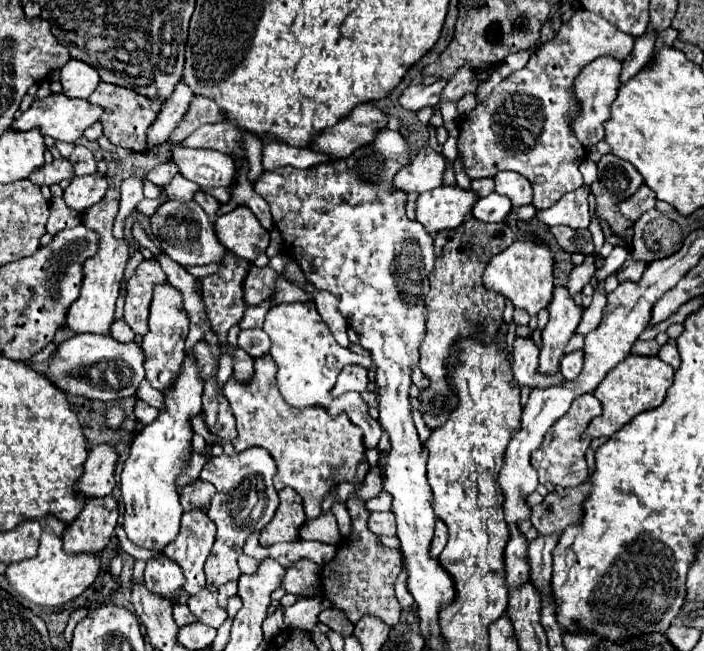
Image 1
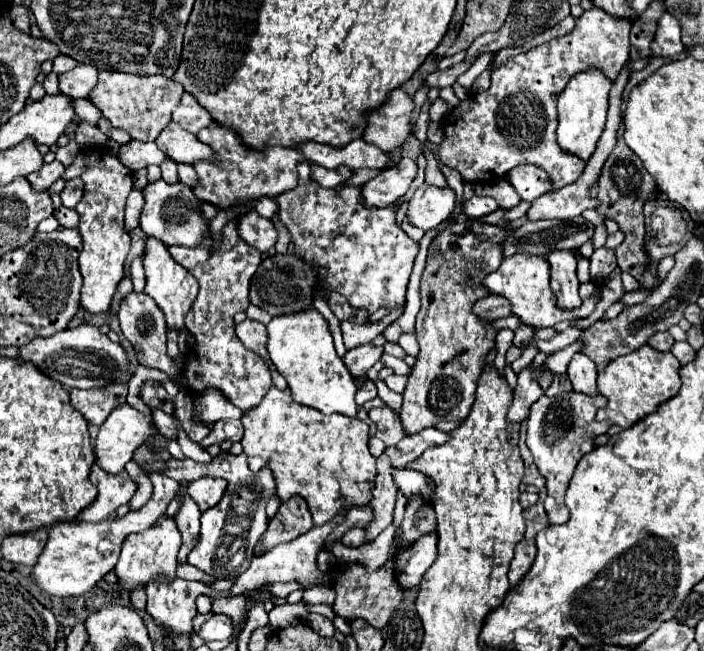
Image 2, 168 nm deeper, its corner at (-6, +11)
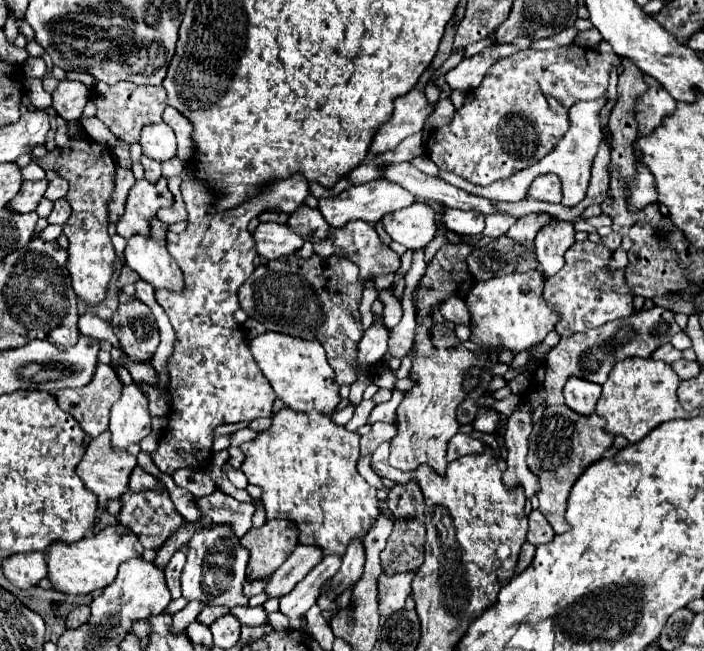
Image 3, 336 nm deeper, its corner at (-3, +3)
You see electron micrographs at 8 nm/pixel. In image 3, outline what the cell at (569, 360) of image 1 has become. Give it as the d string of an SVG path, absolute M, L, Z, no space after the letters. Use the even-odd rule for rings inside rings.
M578 377L568 379L564 387L566 405L578 415L592 415L594 405L600 397L600 385L592 385L590 381L580 381Z

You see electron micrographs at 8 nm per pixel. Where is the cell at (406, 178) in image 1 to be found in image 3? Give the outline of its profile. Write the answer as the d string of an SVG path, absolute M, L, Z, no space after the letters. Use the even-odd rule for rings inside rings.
M380 179L380 181L370 181L364 185L352 185L350 189L342 191L340 195L334 197L322 197L318 199L318 211L322 213L324 221L330 227L344 227L348 221L356 221L362 219L366 223L376 223L384 217L384 213L392 213L398 209L404 209L408 205L416 203L416 197L410 191L404 191L400 185L388 181L388 179Z

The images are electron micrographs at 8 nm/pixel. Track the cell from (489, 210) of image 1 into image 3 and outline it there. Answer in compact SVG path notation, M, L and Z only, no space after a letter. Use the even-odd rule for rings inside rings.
M444 209L440 219L448 231L458 233L462 237L474 237L484 231L482 213L472 213L472 211L462 211L462 209Z

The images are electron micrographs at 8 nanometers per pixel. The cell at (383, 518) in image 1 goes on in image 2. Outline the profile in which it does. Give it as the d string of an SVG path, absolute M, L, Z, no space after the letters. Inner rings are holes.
M361 505L361 507L349 509L349 513L347 513L343 525L339 525L339 529L335 529L335 531L331 533L331 537L327 537L327 545L325 545L325 547L329 547L331 541L341 539L341 535L343 535L347 529L351 529L351 527L365 527L365 525L369 525L373 519L375 519L375 511L373 511L371 505Z

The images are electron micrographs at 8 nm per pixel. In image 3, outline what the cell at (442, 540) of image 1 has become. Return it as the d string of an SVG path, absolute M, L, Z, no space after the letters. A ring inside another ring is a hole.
M400 573L394 577L380 577L378 579L378 603L380 615L388 617L390 613L404 607L406 597L410 595L410 583L414 573Z

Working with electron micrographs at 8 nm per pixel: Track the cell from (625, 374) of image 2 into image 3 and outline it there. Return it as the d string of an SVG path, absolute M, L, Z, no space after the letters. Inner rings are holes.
M640 357L618 361L612 367L608 381L602 385L602 397L596 403L596 413L606 419L608 433L624 435L630 443L638 443L658 425L686 417L686 411L682 409L676 395L678 385L680 379L664 361Z

